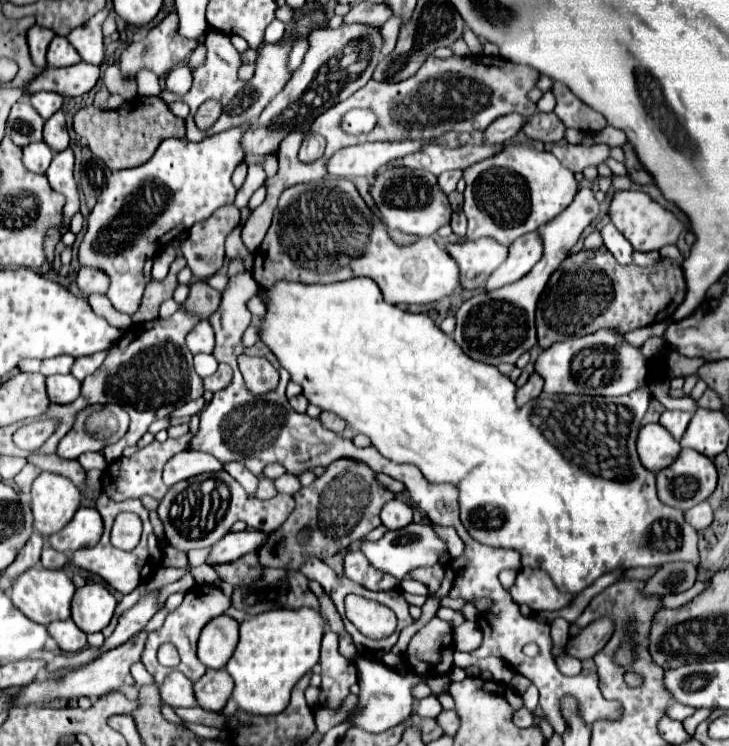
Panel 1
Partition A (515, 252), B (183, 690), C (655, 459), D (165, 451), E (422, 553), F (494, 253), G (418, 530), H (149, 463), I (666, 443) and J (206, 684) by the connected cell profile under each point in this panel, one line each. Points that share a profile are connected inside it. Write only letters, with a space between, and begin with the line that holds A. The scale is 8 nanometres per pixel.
A
B
C I
D H
E G
F
J

